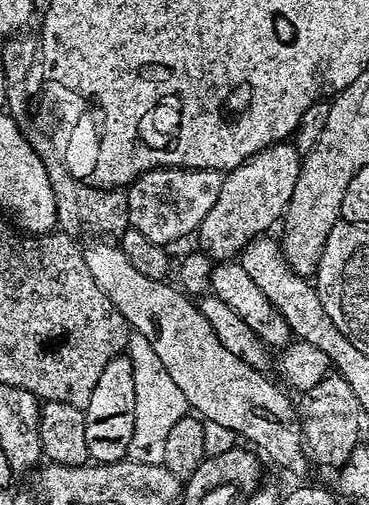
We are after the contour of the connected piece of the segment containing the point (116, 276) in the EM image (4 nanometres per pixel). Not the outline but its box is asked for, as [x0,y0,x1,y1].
[84,240,310,474]

